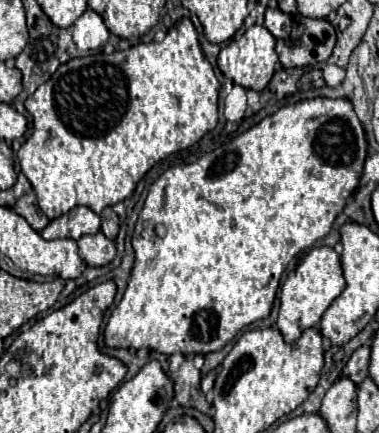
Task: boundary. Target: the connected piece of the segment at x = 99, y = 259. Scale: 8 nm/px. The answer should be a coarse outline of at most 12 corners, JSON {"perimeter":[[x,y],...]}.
{"perimeter":[[102,235],[78,239],[80,257],[90,267],[116,257],[116,243]]}

